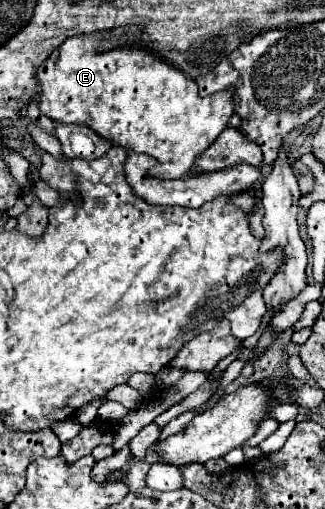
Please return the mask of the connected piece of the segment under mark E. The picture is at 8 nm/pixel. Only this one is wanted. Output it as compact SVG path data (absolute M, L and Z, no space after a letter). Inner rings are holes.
M94 33L86 37L66 39L60 49L56 49L54 55L50 55L50 59L38 69L38 83L42 87L38 103L40 113L56 123L86 125L100 137L124 147L126 151L146 153L154 157L156 165L148 169L148 177L178 179L188 175L194 159L204 153L212 145L212 141L226 129L226 123L234 113L232 91L228 89L208 97L200 97L198 85L188 75L146 49L122 47L106 53L96 53L96 45L102 43L106 35L108 33Z

